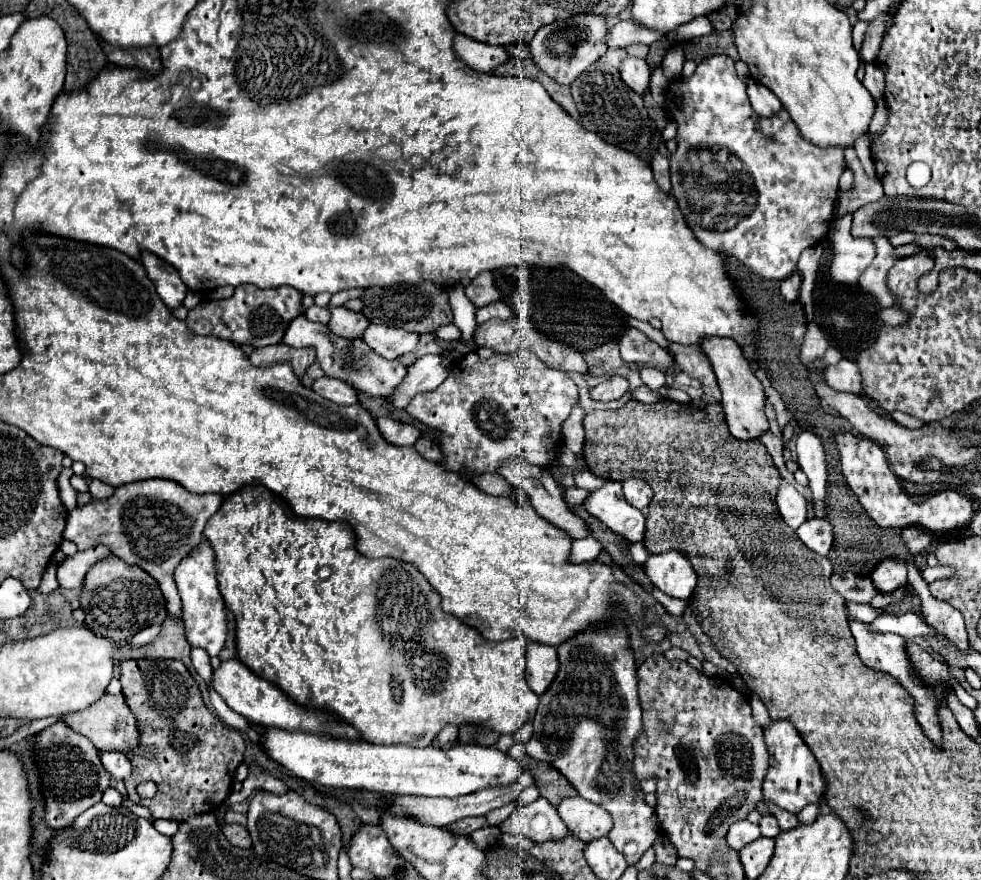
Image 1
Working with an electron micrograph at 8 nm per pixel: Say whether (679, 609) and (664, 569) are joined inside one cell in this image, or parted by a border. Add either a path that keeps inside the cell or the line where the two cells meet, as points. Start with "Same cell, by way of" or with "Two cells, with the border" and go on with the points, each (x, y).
Two cells, with the border (654, 588), (659, 589), (659, 591), (662, 591), (668, 597), (674, 597), (678, 600), (687, 601)

